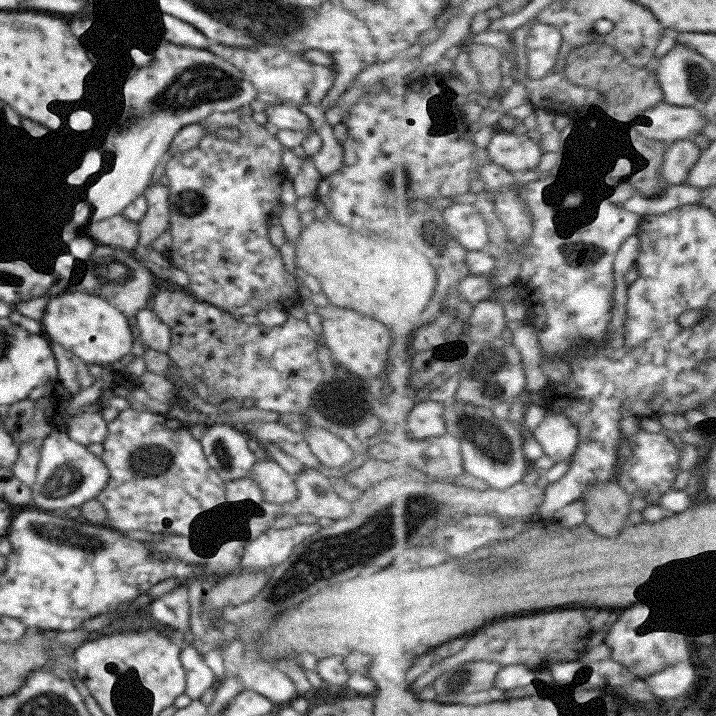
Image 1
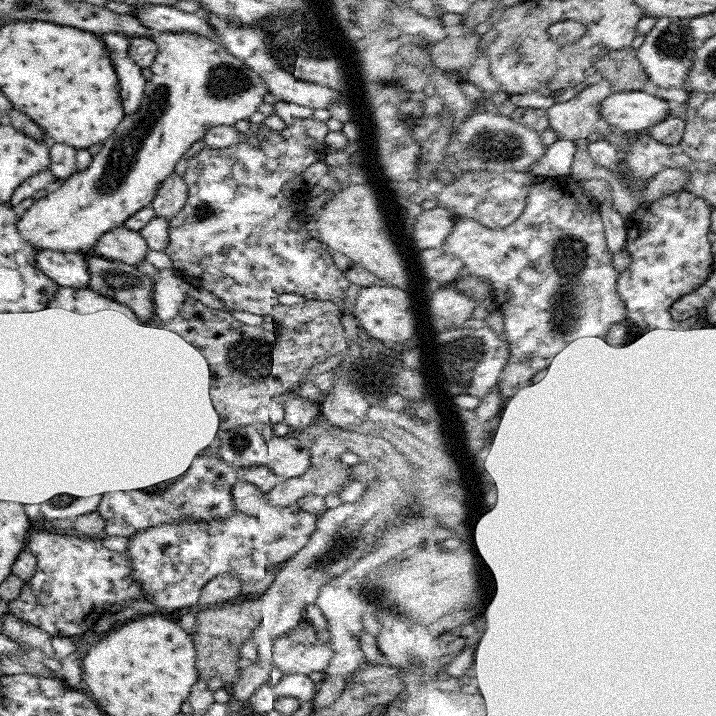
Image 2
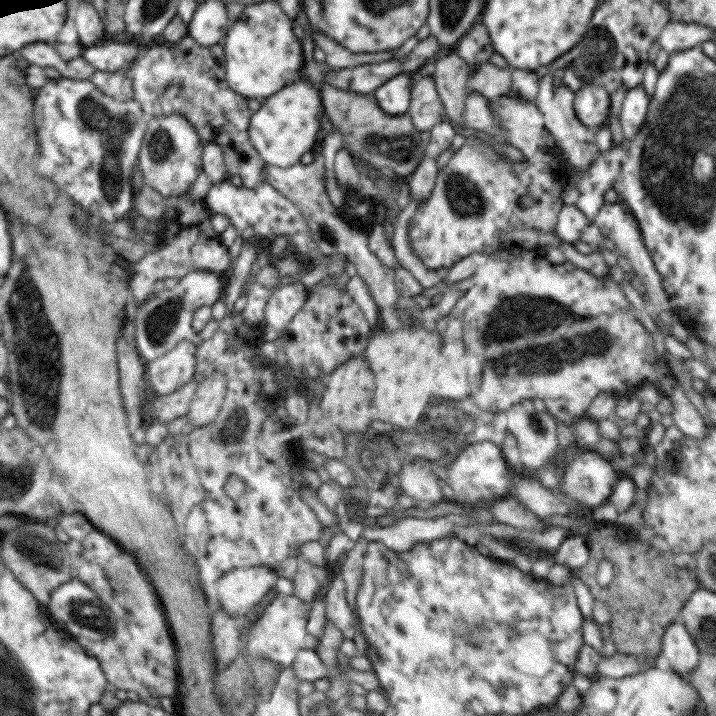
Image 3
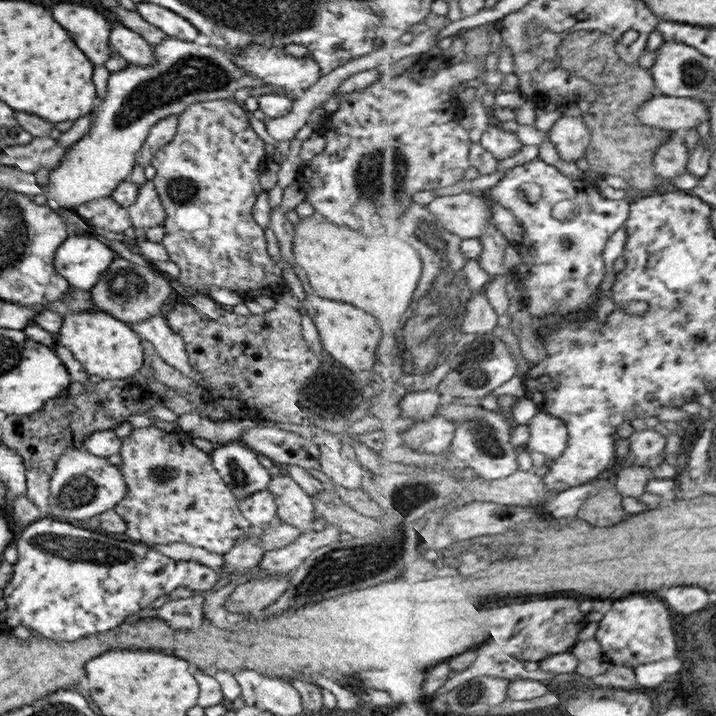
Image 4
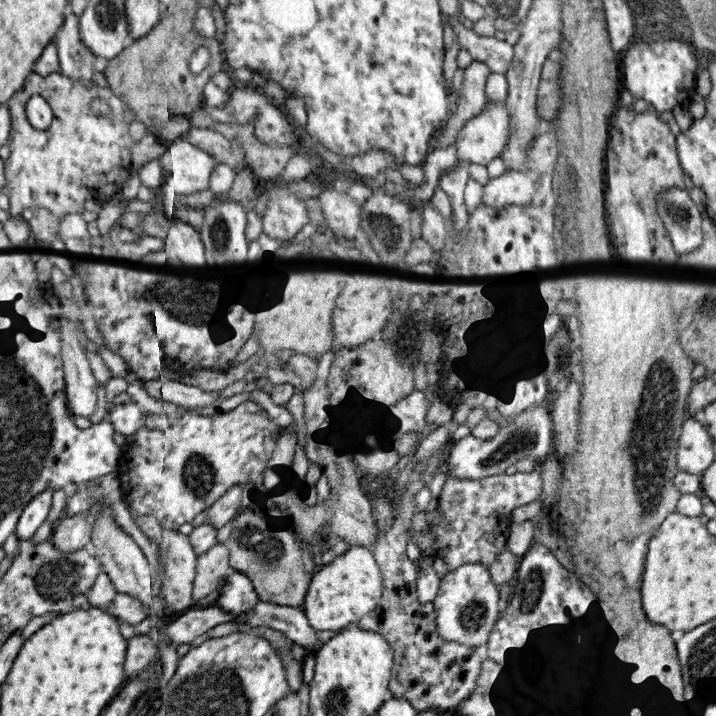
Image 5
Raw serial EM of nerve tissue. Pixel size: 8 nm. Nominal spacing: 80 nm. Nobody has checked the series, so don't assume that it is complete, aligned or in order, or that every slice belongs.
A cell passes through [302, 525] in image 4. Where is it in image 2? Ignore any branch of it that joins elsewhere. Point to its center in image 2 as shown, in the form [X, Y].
[288, 457]

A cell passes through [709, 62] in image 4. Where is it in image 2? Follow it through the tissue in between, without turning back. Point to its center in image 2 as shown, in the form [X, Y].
[668, 52]

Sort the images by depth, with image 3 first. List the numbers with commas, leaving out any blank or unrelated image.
3, 5, 4, 1, 2

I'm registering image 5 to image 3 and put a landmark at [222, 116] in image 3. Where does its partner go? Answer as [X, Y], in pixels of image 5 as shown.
[407, 619]

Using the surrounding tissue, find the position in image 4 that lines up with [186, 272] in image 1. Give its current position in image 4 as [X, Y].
[174, 261]

